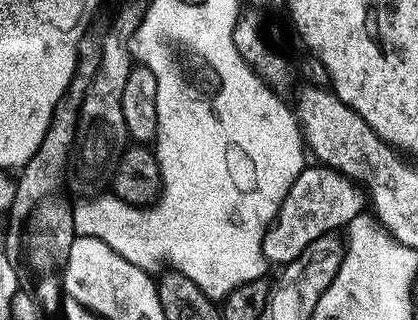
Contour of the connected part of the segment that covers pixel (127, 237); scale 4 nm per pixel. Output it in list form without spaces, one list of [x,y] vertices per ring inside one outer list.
[[[213,36],[213,40],[209,40],[209,60],[217,64],[217,72],[209,76],[209,84],[213,84],[213,88],[209,88],[209,92],[213,92],[213,96],[209,96],[209,108],[173,104],[173,108],[158,111],[155,155],[161,171],[161,195],[157,203],[125,209],[125,202],[117,204],[118,196],[101,200],[101,208],[80,208],[74,203],[73,230],[79,236],[99,238],[99,242],[111,246],[115,254],[146,270],[153,270],[156,264],[166,260],[172,271],[191,278],[203,294],[221,302],[233,288],[266,275],[267,261],[261,242],[265,231],[277,219],[283,198],[287,198],[291,186],[295,186],[295,178],[307,167],[307,149],[294,109],[290,105],[288,108],[273,93],[276,91],[265,83],[238,48],[225,44],[225,56],[221,56],[221,44],[217,44],[217,36]]]

